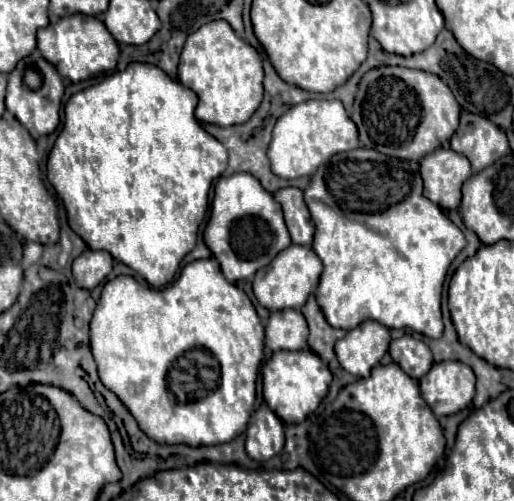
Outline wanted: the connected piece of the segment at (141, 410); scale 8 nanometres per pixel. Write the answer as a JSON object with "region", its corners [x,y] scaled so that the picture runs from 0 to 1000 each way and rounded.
{"region":[[[418,513],[383,517],[368,529],[360,529],[352,549],[317,577],[298,577],[290,569],[278,569],[255,549],[232,549],[204,565],[196,593],[189,601],[189,617],[177,637],[177,701],[189,721],[189,737],[193,737],[193,752],[200,760],[200,768],[239,800],[239,808],[267,836],[267,844],[282,868],[294,868],[294,876],[302,876],[309,884],[360,884],[360,888],[375,888],[375,892],[442,884],[477,860],[481,836],[488,832],[492,808],[496,808],[496,760],[500,760],[504,729],[512,717],[512,677],[516,677],[512,649],[508,649],[508,637],[504,637],[492,605],[484,601],[484,593],[477,589],[473,577],[465,577],[457,565],[446,565],[434,553],[430,537],[422,533]]]}

